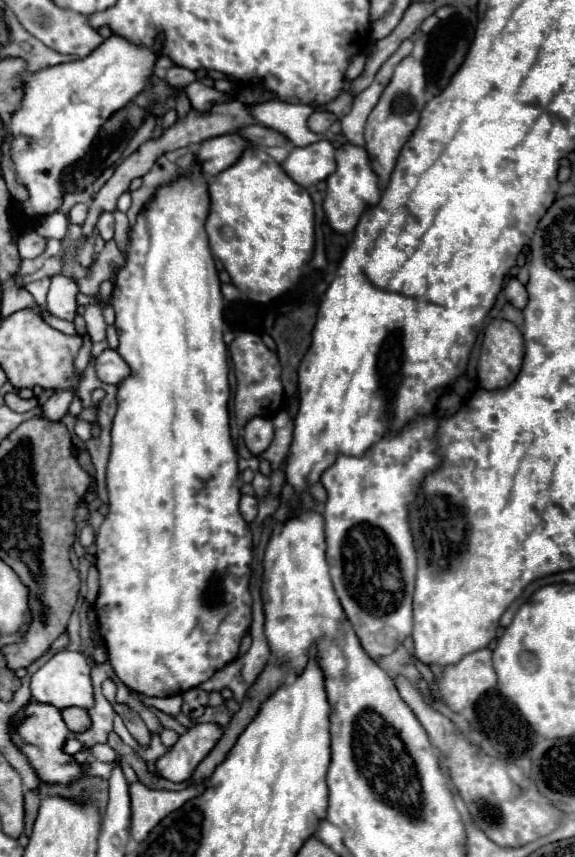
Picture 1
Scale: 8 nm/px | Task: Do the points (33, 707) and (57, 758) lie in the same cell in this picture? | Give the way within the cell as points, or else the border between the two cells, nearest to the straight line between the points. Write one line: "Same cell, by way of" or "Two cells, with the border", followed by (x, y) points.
Same cell, by way of (43, 718), (51, 757)

